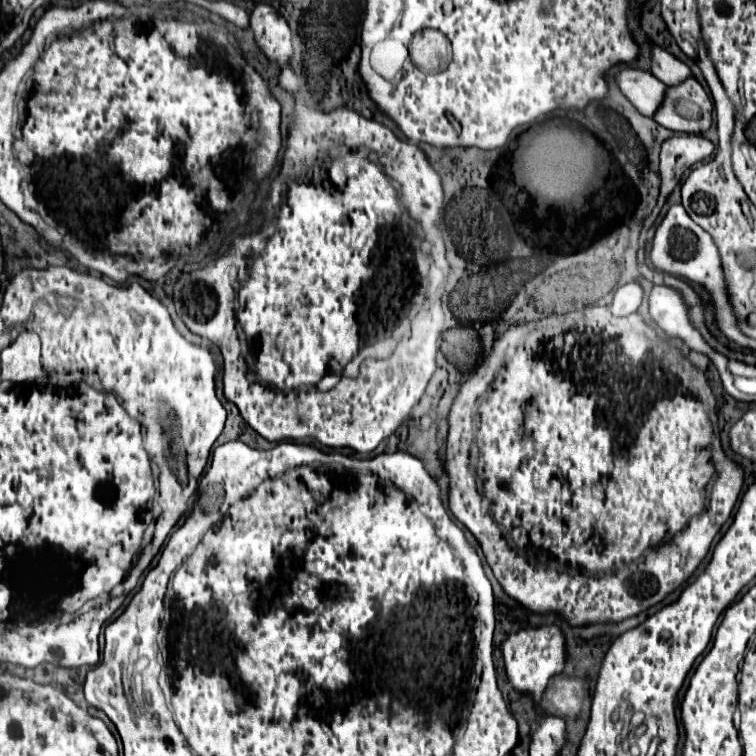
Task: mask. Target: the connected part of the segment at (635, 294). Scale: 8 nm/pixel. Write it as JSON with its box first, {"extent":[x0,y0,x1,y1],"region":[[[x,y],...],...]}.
{"extent":[610,283,644,317],"region":[[[638,283],[622,285],[622,287],[618,287],[610,309],[612,309],[612,313],[614,313],[616,317],[630,315],[630,313],[638,311],[638,307],[640,307],[640,303],[642,303],[642,297],[644,297],[644,289],[642,289]]]}

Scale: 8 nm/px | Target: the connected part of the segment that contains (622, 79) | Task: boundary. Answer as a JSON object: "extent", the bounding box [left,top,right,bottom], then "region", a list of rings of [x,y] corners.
{"extent":[616,69,668,117],"region":[[[638,69],[620,71],[616,81],[622,93],[632,101],[632,105],[646,117],[652,117],[660,109],[660,103],[664,101],[664,91],[668,89],[652,73]]]}

